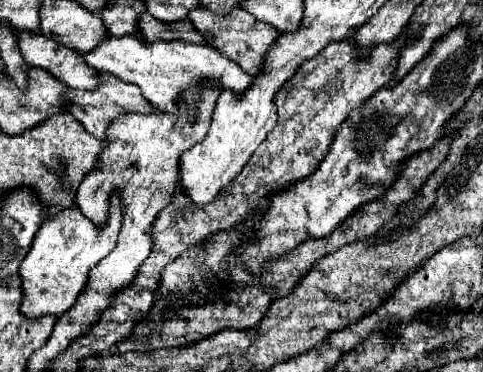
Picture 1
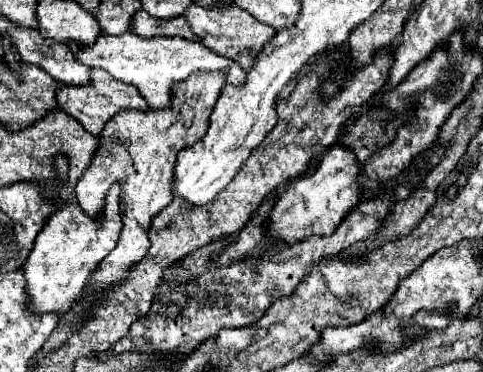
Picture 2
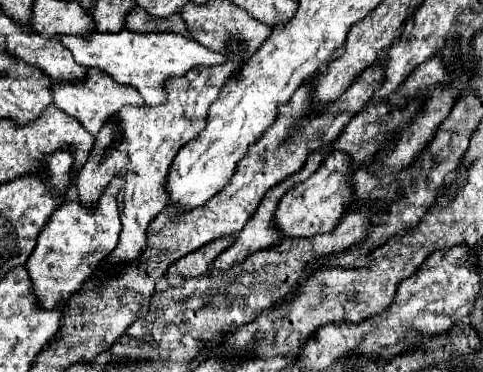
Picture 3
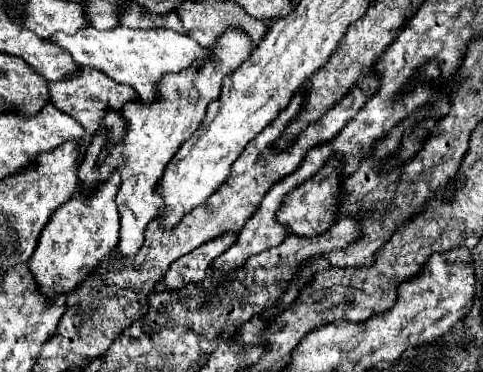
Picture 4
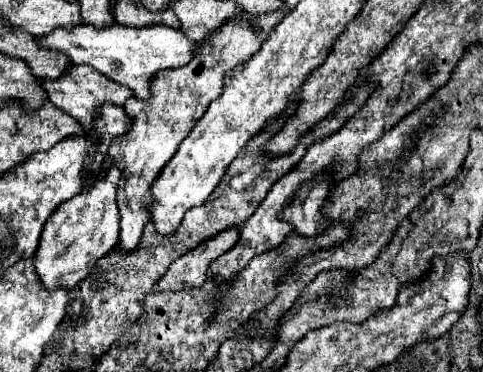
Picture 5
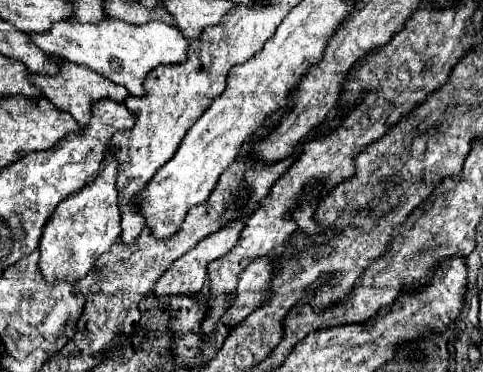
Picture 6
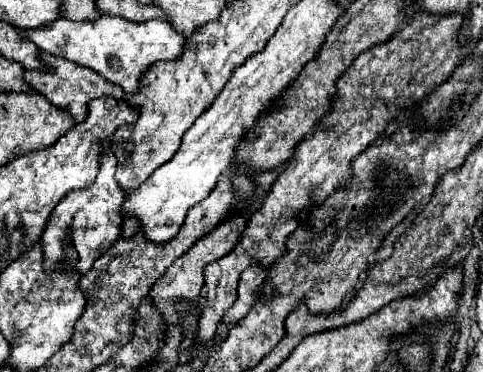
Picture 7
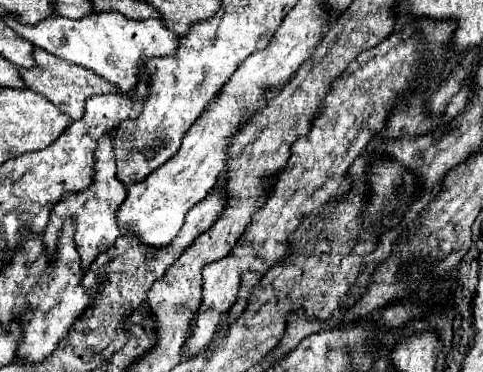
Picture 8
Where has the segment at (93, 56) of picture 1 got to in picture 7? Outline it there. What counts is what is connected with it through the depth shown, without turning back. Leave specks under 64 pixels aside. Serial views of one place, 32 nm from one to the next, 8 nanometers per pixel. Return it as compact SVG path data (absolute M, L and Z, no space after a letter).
M104 14L96 20L84 22L60 18L56 20L56 24L48 24L48 28L36 28L36 32L20 32L20 34L52 56L60 56L72 60L74 64L84 64L84 68L100 72L100 76L104 76L112 84L120 84L126 94L138 92L140 78L152 62L178 58L184 46L184 36L180 36L164 20L148 20L132 24L128 20L120 20L120 16L104 16Z

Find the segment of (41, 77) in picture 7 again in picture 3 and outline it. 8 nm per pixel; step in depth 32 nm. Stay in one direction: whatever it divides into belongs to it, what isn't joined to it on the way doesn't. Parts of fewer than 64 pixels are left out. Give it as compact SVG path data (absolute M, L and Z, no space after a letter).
M88 70L88 74L82 80L76 80L76 82L56 82L56 84L52 84L52 96L54 96L54 106L60 108L62 112L74 116L76 120L80 120L80 124L90 134L98 134L98 130L104 126L104 122L112 114L120 112L120 108L124 104L136 104L136 106L144 104L142 96L136 92L136 88L114 82L102 70L94 70L94 74L90 74L90 70Z

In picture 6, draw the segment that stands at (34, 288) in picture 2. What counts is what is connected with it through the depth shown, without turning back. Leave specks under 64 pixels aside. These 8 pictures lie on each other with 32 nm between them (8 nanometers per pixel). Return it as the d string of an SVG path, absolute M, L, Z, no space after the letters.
M106 154L100 174L92 184L74 192L66 200L62 200L52 216L48 218L42 238L40 238L40 272L48 282L56 278L62 280L80 280L84 278L94 262L110 250L110 246L120 238L120 200L116 188L116 172L118 162L112 154Z

